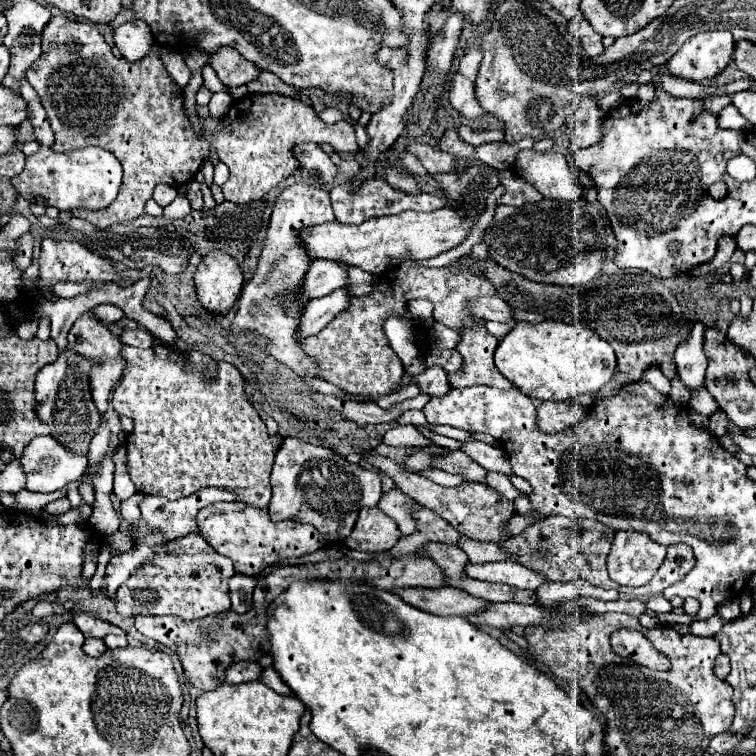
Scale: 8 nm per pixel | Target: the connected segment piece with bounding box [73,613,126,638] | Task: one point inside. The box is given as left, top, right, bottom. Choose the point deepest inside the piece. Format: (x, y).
(90, 627)

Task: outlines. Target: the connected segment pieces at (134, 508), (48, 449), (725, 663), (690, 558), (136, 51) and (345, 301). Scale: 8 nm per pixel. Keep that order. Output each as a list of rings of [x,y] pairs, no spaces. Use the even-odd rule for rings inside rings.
[[[136,492],[131,498],[122,502],[120,507],[121,516],[130,523],[137,525],[140,522],[141,516],[132,516],[139,513],[139,503],[143,499],[143,495]]]
[[[51,434],[49,436],[37,436],[35,440],[31,440],[27,444],[27,448],[23,450],[23,456],[19,458],[19,462],[23,464],[23,470],[27,474],[25,488],[31,492],[55,492],[55,490],[63,488],[65,484],[79,480],[89,466],[87,452],[85,454],[73,452],[71,448],[57,444],[57,440],[53,440]]]
[[[721,654],[715,660],[715,676],[721,678],[721,680],[725,680],[727,674],[729,674],[729,658],[725,654]]]
[[[671,544],[667,548],[667,556],[661,568],[655,574],[655,584],[663,584],[663,588],[679,582],[695,568],[693,550],[687,544]]]
[[[137,20],[137,24],[125,22],[113,28],[113,40],[115,40],[115,46],[121,50],[123,58],[129,62],[143,58],[153,44],[149,26],[141,20]]]
[[[337,288],[335,292],[331,292],[327,296],[309,300],[303,310],[303,316],[301,316],[299,336],[307,338],[307,336],[321,332],[337,314],[341,314],[345,308],[349,308],[351,298],[353,296],[347,288]]]

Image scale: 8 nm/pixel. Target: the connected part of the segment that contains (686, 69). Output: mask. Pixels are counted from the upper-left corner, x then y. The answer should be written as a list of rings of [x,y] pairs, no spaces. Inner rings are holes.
[[[701,32],[691,36],[681,50],[671,56],[667,68],[673,76],[685,80],[707,80],[725,70],[733,54],[731,32]]]

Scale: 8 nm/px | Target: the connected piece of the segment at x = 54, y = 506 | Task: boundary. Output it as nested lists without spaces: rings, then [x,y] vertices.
[[[67,498],[49,502],[49,504],[43,508],[43,512],[51,514],[51,516],[59,516],[59,514],[63,514],[63,512],[67,512],[67,510],[69,510],[69,500],[67,500]]]

